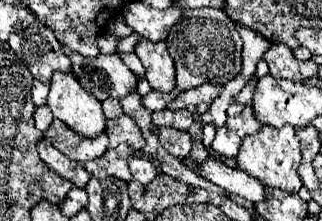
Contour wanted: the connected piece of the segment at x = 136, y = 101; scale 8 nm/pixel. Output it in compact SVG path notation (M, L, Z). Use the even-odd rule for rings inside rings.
M137 92L127 94L125 98L121 98L121 106L123 106L125 114L131 116L135 122L137 122L137 118L147 118L147 116L151 118L151 112L141 104L141 96Z

